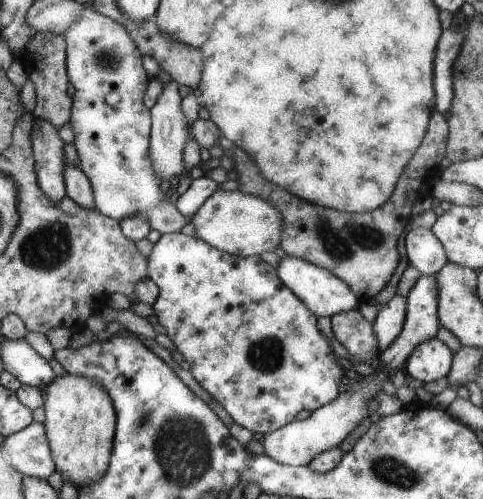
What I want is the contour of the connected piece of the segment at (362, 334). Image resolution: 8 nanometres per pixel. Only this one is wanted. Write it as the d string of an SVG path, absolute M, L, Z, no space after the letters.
M358 310L336 313L330 317L330 322L334 338L346 349L351 360L356 358L370 364L371 358L380 353L373 323L364 319Z

